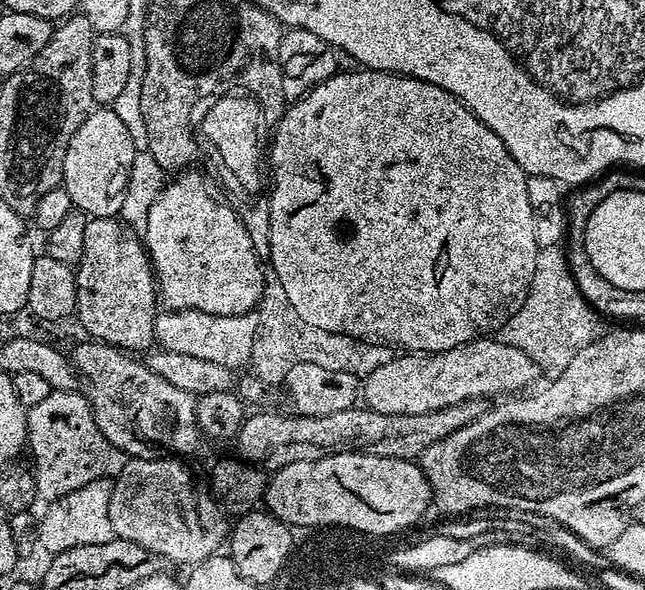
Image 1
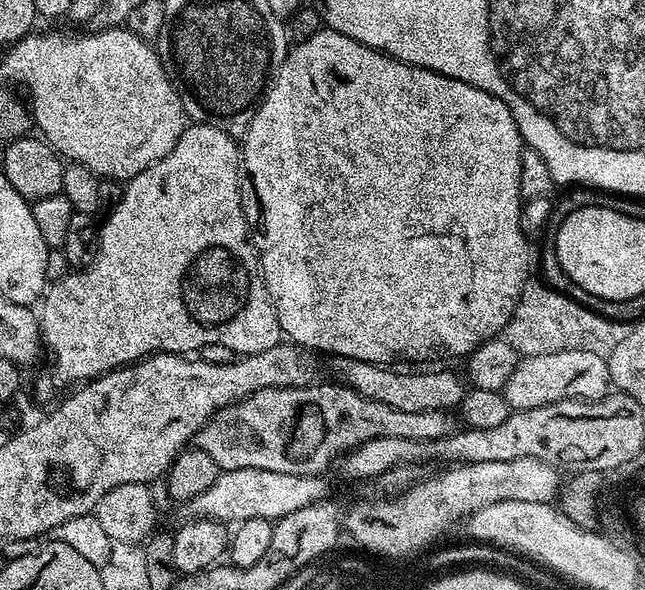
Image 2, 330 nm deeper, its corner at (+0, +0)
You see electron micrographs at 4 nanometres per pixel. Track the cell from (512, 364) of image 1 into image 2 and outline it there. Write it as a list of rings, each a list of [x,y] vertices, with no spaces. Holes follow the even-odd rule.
[[[559,351],[556,354],[542,354],[541,356],[525,356],[520,365],[510,374],[510,380],[504,386],[504,398],[509,409],[537,408],[563,400],[600,400],[609,395],[610,381],[608,379],[607,359],[598,354],[587,351]]]

